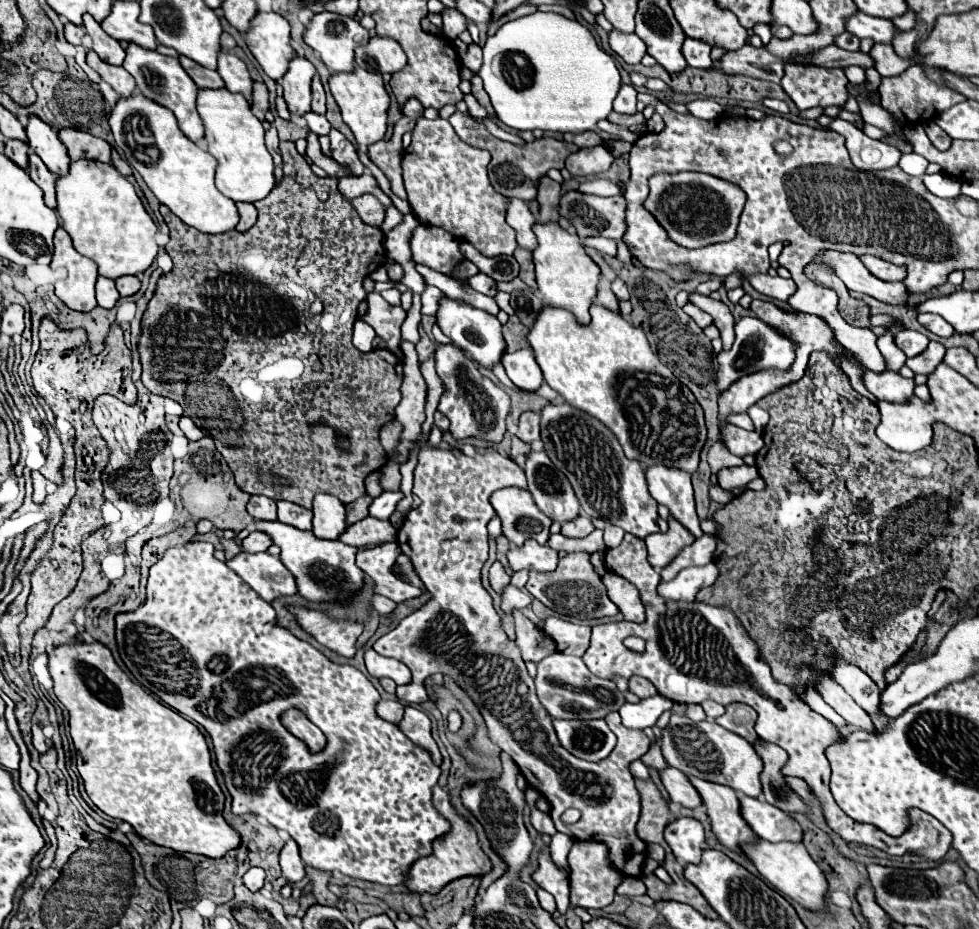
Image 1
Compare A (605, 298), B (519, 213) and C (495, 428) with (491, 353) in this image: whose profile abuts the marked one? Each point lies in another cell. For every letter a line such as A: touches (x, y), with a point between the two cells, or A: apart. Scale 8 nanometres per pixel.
A: apart
B: apart
C: touches (467, 353)

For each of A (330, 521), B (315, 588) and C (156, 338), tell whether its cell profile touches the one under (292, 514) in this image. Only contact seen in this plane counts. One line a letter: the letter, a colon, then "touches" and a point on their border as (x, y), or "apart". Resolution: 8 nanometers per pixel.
A: touches (312, 519)
B: touches (292, 525)
C: touches (294, 503)

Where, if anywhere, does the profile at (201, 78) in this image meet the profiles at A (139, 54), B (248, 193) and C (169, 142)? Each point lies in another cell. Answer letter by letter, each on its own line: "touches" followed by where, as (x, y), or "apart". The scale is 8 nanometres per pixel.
A: touches (187, 73)
B: touches (211, 88)
C: apart

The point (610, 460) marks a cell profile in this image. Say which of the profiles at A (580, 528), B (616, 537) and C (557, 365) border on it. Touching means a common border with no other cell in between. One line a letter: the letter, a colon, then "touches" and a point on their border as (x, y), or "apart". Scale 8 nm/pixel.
A: touches (586, 515)
B: touches (616, 526)
C: touches (609, 429)

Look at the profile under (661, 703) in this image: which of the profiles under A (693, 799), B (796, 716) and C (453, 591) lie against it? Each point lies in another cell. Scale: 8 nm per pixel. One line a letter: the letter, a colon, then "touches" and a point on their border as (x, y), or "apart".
A: apart
B: touches (666, 697)
C: touches (625, 725)

